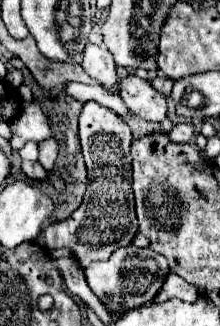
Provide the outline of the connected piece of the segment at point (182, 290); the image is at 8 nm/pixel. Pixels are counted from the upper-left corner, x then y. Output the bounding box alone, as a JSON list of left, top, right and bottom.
[155,272,199,302]

